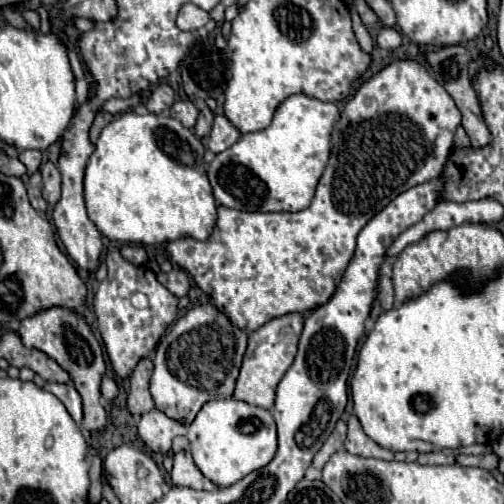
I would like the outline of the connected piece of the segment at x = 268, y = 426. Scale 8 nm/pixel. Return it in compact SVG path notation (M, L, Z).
M237 399L207 401L187 427L191 455L201 473L219 487L229 487L247 473L265 467L277 451L277 429L267 409Z

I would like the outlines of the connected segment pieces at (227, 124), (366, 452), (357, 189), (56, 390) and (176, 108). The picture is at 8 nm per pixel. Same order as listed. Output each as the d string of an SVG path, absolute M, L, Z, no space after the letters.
M215 115L215 123L209 135L209 149L213 153L221 153L227 147L231 147L241 137L239 129L233 127L233 123L225 115Z
M351 415L347 419L347 439L345 439L345 449L353 455L361 455L361 457L377 457L377 459L385 459L391 461L393 453L389 449L383 449L381 445L377 445L373 439L369 439L365 435L365 431L361 429L361 423L355 415Z
M417 61L391 63L363 83L345 105L331 135L329 163L307 209L295 213L247 213L219 205L217 223L207 241L193 237L175 239L167 247L167 255L193 277L201 291L213 299L215 307L221 309L235 327L247 333L257 331L275 317L319 307L335 293L363 225L399 193L441 175L459 123L461 113L455 101L425 67Z
M55 385L53 387L53 395L61 399L61 403L67 407L69 415L75 419L75 423L81 423L81 415L83 415L83 407L81 407L81 397L75 391L73 385Z
M177 101L177 103L171 105L171 115L173 115L175 119L179 119L185 127L193 129L199 111L197 111L197 107L195 107L191 101Z

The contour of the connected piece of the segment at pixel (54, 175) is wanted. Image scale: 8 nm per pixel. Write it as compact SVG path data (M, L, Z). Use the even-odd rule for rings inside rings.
M47 161L41 165L41 175L43 175L43 197L47 199L49 207L53 207L59 201L61 195L61 175L55 163Z

